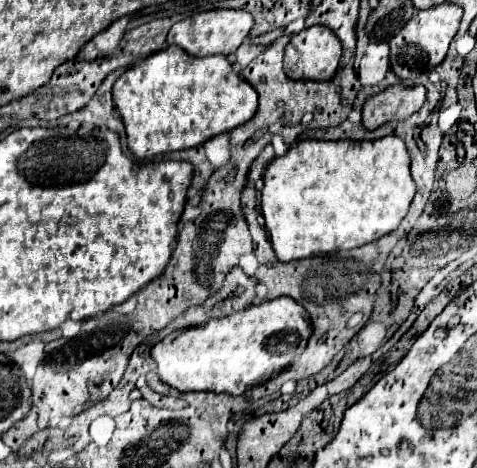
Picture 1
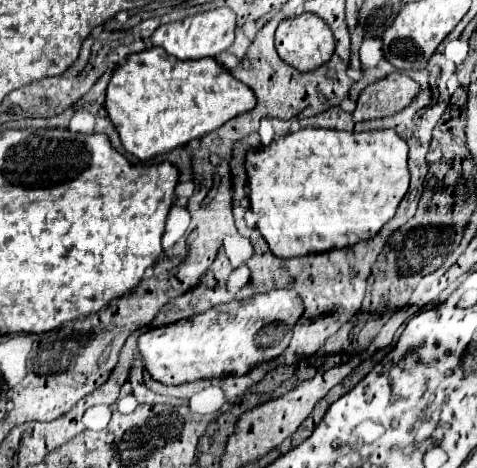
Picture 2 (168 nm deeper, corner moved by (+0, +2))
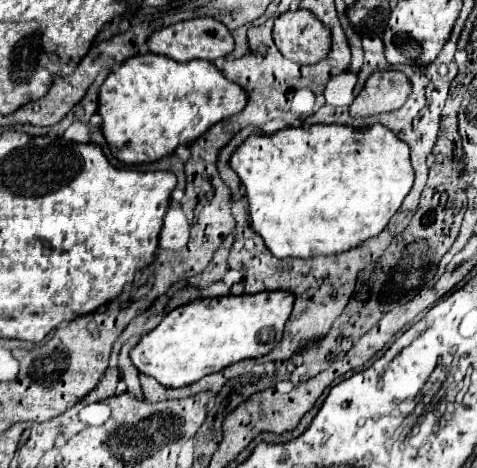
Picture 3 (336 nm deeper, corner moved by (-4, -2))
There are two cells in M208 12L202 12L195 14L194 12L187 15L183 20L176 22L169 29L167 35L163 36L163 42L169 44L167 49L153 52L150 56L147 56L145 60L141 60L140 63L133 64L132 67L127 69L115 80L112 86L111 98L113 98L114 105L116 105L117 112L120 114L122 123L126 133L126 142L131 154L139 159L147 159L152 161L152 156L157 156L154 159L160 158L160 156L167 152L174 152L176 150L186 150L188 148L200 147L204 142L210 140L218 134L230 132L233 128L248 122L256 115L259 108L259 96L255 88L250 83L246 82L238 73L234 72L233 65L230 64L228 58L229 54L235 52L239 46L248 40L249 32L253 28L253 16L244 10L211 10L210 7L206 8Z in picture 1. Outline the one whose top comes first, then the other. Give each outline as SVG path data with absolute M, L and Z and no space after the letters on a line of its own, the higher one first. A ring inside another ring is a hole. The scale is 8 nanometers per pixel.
M206 8L208 12L195 14L194 12L187 15L183 20L176 22L169 29L167 35L163 36L163 42L169 45L176 45L190 56L213 56L224 55L229 56L235 52L239 46L248 40L249 32L253 28L253 16L244 10L211 10Z
M168 45L167 49L153 52L150 56L147 56L145 60L141 60L140 63L133 64L132 67L127 69L115 80L112 86L111 98L113 98L114 105L116 105L117 112L120 114L122 123L126 133L126 142L128 149L131 154L138 157L139 159L147 159L152 161L152 156L157 156L154 159L160 158L160 156L167 152L174 152L176 150L186 150L188 148L200 147L204 142L210 140L218 134L230 132L233 128L248 122L256 115L259 108L259 96L255 88L250 83L246 82L238 73L234 72L233 65L230 64L228 58L224 55L213 55L213 56L190 56L181 51L181 48L176 45Z

